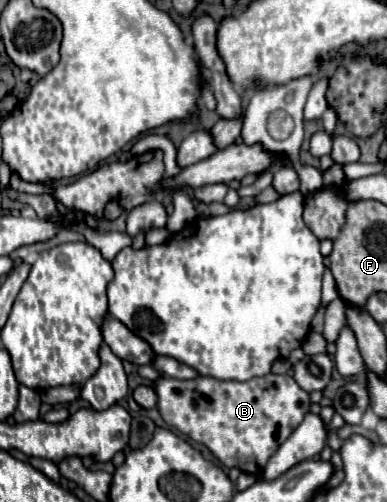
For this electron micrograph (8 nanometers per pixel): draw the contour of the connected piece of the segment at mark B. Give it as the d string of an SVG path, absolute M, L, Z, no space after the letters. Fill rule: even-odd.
M274 375L256 377L250 381L218 381L212 377L196 377L190 381L160 377L154 381L154 391L158 395L158 411L166 425L178 429L182 435L190 437L196 443L202 443L218 461L228 469L238 467L244 473L260 475L268 459L278 451L278 447L292 435L292 431L302 423L304 415L310 409L310 395L298 387L292 375Z

